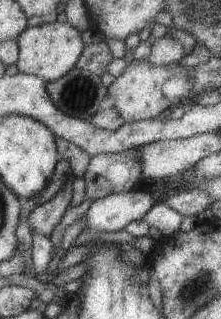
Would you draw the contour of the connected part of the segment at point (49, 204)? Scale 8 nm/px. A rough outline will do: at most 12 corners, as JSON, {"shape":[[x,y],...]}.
{"shape":[[72,172],[57,194],[28,214],[31,232],[46,237],[71,200]]}

